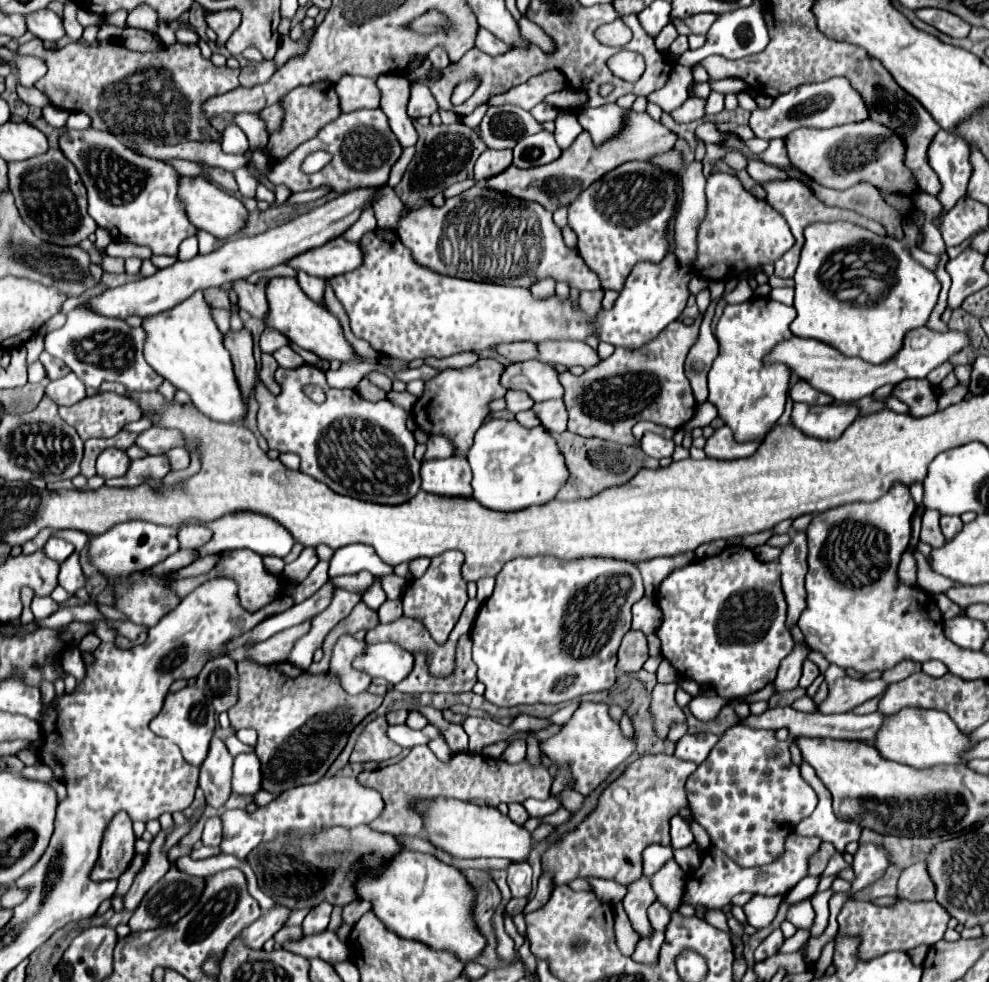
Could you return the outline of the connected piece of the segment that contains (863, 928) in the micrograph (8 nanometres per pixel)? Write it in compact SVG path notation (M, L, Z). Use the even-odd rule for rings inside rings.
M847 900L839 914L839 930L843 934L861 936L859 958L871 960L891 950L911 950L921 944L933 946L939 942L947 930L949 914L939 902L907 902L901 900L895 906L877 906L861 900Z

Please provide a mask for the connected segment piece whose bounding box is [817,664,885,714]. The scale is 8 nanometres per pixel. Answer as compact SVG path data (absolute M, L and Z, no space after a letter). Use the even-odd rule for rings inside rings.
M829 666L825 670L825 680L829 684L829 694L817 708L817 712L825 714L845 714L863 702L875 698L885 690L885 682L877 680L853 680L839 666Z

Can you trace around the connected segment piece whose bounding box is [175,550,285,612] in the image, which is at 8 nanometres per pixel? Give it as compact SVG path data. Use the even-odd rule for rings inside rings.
M231 550L231 552L223 552L219 564L215 570L211 570L209 574L205 576L197 576L197 578L183 578L183 580L177 580L175 584L175 590L177 594L183 598L187 596L191 590L195 590L201 580L209 580L213 576L227 576L227 578L233 578L237 584L239 584L239 600L241 600L241 606L249 612L257 612L261 610L263 606L271 604L273 600L277 600L281 596L281 592L285 590L285 580L275 576L275 574L269 574L261 562L261 556L257 556L255 552L251 550Z

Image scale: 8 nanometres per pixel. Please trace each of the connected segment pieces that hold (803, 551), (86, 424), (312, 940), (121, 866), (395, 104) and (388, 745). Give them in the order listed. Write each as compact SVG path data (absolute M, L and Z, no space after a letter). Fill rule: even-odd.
M795 532L791 536L791 544L783 548L779 556L781 584L787 598L787 628L791 630L801 612L805 610L805 586L803 578L807 572L807 538L803 532Z
M103 392L83 398L73 406L59 408L59 416L73 426L83 440L89 440L115 436L129 422L139 420L143 412L135 400L115 392Z
M325 930L321 934L305 936L299 942L285 942L285 950L307 956L307 958L321 958L329 964L347 962L349 960L349 946L337 938L337 934Z
M119 812L103 836L101 852L91 872L91 880L101 882L119 878L133 858L133 844L133 822L125 812Z
M379 76L377 88L381 90L381 110L387 114L391 130L399 138L401 146L415 146L417 130L407 114L409 80L403 76Z
M379 716L373 722L369 722L355 744L349 762L371 762L371 760L383 762L383 760L399 756L401 746L389 740L389 736L385 736L387 728L389 724L385 716Z

